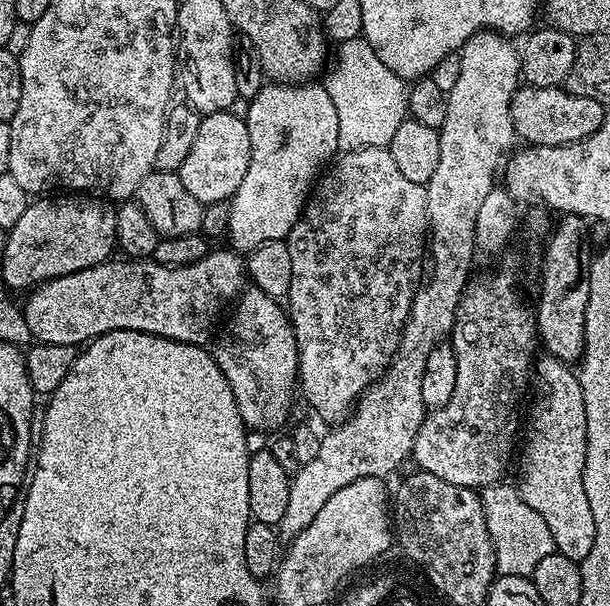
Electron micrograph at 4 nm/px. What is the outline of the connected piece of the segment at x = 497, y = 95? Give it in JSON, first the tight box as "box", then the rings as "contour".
{"box":[279,30,521,542],"contour":[[[482,30],[467,38],[460,54],[459,82],[455,82],[455,87],[447,94],[447,118],[443,118],[443,126],[439,130],[439,166],[435,169],[435,174],[431,174],[429,183],[425,185],[429,219],[427,275],[418,287],[417,293],[413,295],[409,317],[405,319],[405,326],[401,329],[401,341],[384,374],[361,393],[357,403],[353,405],[353,411],[344,422],[330,427],[329,433],[326,431],[322,435],[319,455],[312,462],[303,464],[290,479],[291,494],[287,501],[287,511],[279,525],[282,541],[289,542],[296,532],[297,535],[304,533],[305,528],[311,526],[311,522],[315,522],[315,514],[319,514],[319,510],[323,510],[329,499],[337,491],[343,490],[343,486],[368,476],[388,477],[388,472],[395,471],[404,460],[408,461],[413,455],[415,434],[419,432],[419,426],[427,415],[423,402],[423,369],[427,367],[427,357],[430,356],[431,350],[435,350],[435,346],[452,333],[457,307],[465,295],[465,286],[471,279],[469,267],[473,264],[473,254],[478,251],[475,220],[487,194],[495,187],[493,175],[496,172],[498,175],[507,153],[515,144],[511,122],[511,98],[517,93],[521,80],[521,57],[514,41],[496,30]]]}

